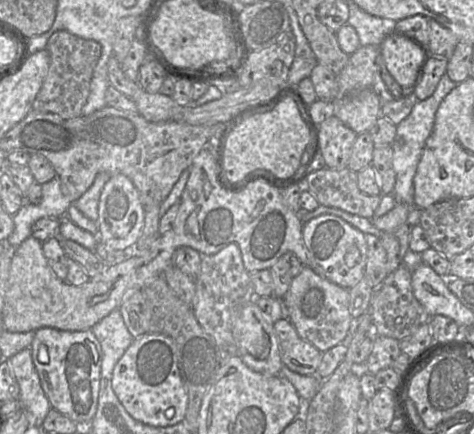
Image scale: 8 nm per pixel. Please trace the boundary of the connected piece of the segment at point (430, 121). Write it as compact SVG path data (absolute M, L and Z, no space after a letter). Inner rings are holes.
M444 74L440 79L434 93L427 99L417 101L409 114L401 123L396 125L396 137L391 145L393 151L393 169L396 174L396 182L393 190L393 196L400 203L407 205L413 204L414 186L413 178L415 176L425 143L432 133L436 112L443 99L457 86L448 75Z

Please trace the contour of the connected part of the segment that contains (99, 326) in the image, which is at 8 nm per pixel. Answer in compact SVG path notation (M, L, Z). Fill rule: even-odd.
M118 309L112 311L106 317L101 319L90 330L93 332L93 334L95 335L101 346L102 350L101 372L103 378L103 386L104 382L106 382L106 389L107 389L107 381L111 381L112 372L116 363L119 361L119 359L123 356L125 351L131 345L131 343L134 340L134 337L128 331L122 318L122 315Z

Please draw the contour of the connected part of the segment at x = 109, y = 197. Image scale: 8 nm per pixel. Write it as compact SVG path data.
M122 174L108 176L99 197L97 236L114 252L129 252L142 234L145 223L145 206L132 181Z

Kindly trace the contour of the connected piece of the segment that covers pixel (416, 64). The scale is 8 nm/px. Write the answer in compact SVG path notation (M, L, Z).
M393 30L381 44L380 55L393 79L402 87L410 87L417 83L430 53L414 36Z

